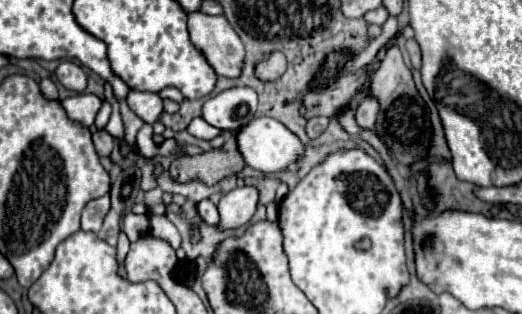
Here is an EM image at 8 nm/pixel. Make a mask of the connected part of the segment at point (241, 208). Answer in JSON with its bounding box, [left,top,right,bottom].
[218,185,258,229]

